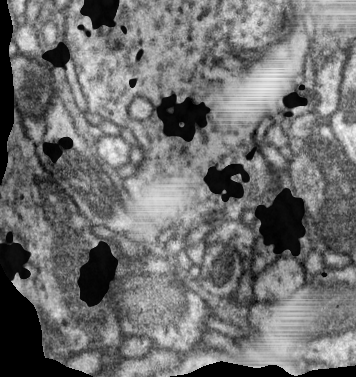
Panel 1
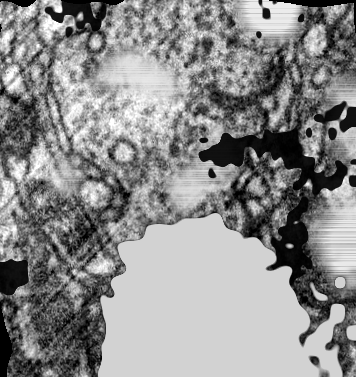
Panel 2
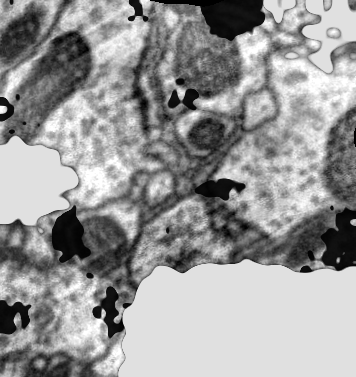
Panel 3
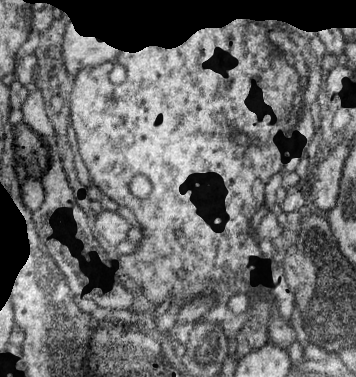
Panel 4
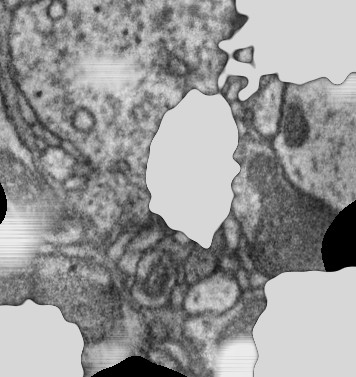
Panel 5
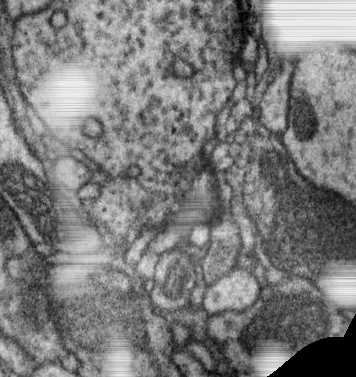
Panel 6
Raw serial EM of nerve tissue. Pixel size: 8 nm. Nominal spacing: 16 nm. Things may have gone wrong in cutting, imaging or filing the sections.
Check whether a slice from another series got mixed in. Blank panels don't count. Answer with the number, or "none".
3

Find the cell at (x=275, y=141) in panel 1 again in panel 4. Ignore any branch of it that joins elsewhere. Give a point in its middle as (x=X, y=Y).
(x=269, y=229)

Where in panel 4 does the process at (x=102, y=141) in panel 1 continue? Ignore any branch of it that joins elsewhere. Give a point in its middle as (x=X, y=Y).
(x=114, y=228)

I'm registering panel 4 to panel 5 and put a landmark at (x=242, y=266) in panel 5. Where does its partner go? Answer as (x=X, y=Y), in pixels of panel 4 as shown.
(x=294, y=338)

